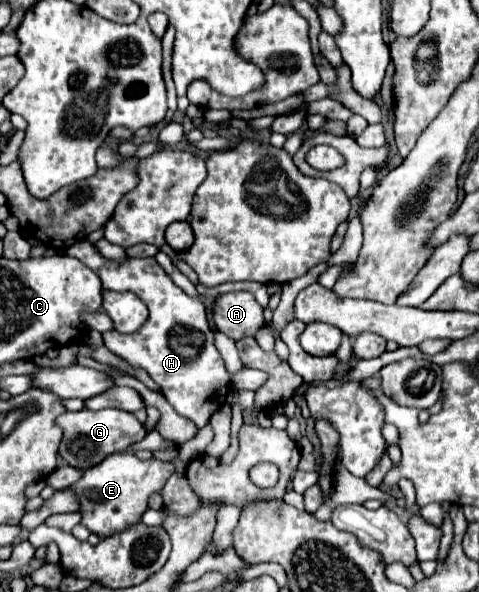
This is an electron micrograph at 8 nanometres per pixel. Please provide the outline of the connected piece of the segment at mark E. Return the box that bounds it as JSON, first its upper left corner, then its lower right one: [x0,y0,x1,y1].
[72,452,174,538]

